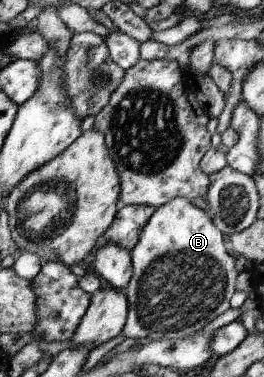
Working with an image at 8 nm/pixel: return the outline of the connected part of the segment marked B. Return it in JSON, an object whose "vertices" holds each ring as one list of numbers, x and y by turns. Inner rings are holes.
{"vertices":[[173,198,160,205,143,226,137,243,130,249,132,274,124,289,128,312,121,335,149,342,163,338,184,338,196,334,217,315,227,311,230,308,229,298,236,290,238,272,225,238,208,213,193,206,189,200]]}

